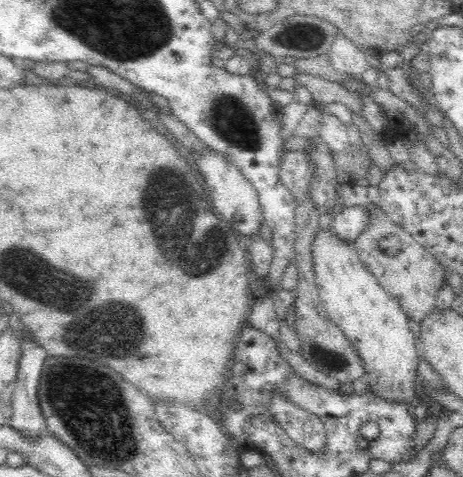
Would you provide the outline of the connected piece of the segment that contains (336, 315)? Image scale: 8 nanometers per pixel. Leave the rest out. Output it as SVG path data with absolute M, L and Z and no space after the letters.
M330 228L318 230L312 244L312 255L320 303L329 320L342 329L358 351L364 363L362 380L368 384L368 391L386 401L412 407L421 400L415 392L420 353L408 326L407 315L360 262L355 246L340 240Z

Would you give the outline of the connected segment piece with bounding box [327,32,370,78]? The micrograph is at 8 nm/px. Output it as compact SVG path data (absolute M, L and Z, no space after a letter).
M341 32L327 54L333 69L349 78L352 75L361 76L369 68L367 56L368 51L354 45L348 38L342 36Z

